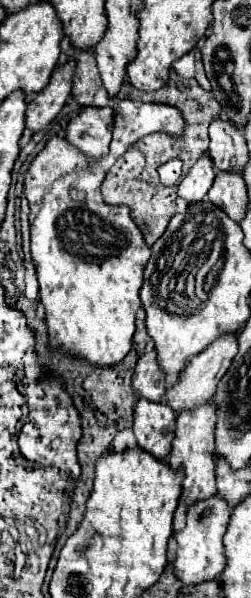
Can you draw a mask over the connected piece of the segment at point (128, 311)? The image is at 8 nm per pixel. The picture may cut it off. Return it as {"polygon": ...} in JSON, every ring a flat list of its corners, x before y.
{"polygon":[[121,100,107,156,89,160,65,138,53,136,25,174,25,196,31,208,31,258,39,280,39,300,45,306,49,348,69,352,89,366,111,368,131,350,135,314,141,308,139,288,151,256,133,218,119,216,121,208,103,200,101,182,129,146,159,130,173,136,183,132,177,108]]}

